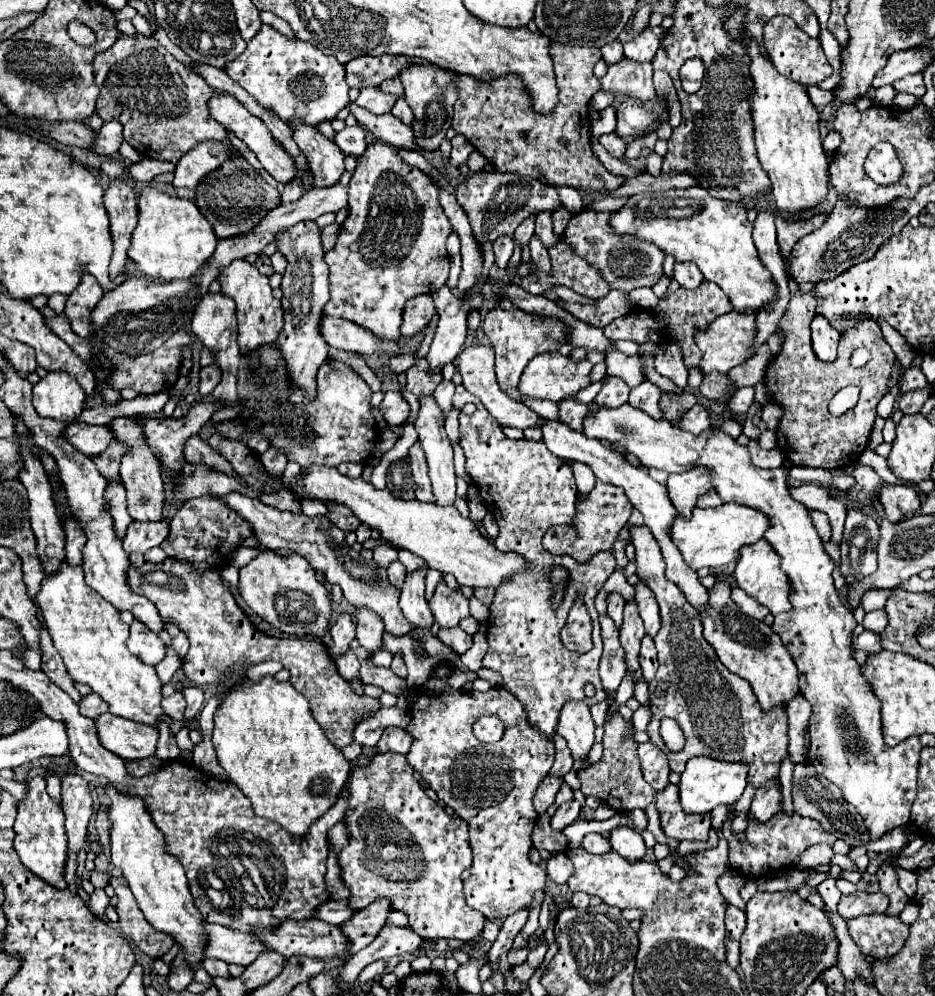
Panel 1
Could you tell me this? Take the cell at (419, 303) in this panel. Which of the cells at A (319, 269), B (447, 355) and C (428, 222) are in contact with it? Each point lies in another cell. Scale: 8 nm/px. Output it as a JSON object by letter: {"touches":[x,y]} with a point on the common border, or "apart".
{"A":"apart","B":{"touches":[434,303]},"C":{"touches":[404,308]}}

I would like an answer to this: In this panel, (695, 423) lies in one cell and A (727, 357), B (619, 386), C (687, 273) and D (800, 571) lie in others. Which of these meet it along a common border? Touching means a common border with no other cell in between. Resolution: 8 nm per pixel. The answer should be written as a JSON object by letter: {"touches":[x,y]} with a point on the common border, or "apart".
{"A":"apart","B":"apart","C":"apart","D":{"touches":[691,431]}}

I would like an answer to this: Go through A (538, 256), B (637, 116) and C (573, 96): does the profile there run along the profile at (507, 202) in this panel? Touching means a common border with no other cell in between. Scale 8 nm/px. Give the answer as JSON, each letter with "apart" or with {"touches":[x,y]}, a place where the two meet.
{"A":"apart","B":"apart","C":{"touches":[517,174]}}

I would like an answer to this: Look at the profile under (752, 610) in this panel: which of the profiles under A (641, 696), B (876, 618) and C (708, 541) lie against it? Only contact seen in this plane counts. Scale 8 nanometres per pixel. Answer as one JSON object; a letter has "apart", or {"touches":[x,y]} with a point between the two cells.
{"A":"apart","B":"apart","C":"apart"}

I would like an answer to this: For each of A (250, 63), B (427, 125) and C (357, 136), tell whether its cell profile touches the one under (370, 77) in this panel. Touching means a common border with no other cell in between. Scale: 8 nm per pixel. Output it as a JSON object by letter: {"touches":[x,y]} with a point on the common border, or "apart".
{"A":{"touches":[345,77]},"B":{"touches":[404,67]},"C":"apart"}

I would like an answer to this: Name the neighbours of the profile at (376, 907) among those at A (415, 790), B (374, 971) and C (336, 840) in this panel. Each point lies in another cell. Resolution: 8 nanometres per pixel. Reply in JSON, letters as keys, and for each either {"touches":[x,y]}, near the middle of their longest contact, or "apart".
{"A":{"touches":[374,900]},"B":"apart","C":"apart"}

